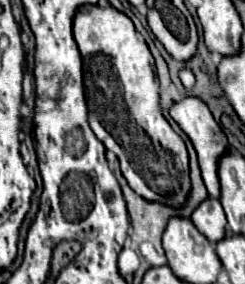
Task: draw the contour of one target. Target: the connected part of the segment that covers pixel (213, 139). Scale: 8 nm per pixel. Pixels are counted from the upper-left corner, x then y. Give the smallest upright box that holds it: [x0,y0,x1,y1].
[170,97,228,197]

